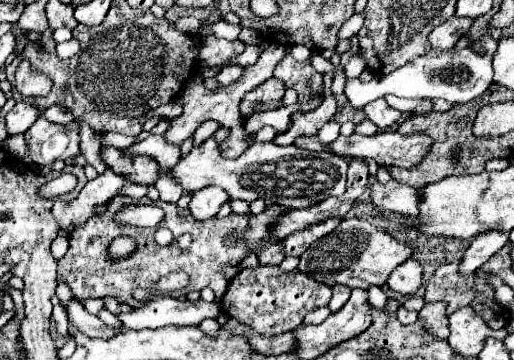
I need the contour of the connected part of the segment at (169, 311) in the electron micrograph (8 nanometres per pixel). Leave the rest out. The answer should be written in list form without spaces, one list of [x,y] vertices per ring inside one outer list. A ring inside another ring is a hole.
[[[167,294],[153,296],[143,308],[119,314],[125,328],[163,328],[163,326],[199,326],[205,318],[219,318],[217,302],[175,300]]]

